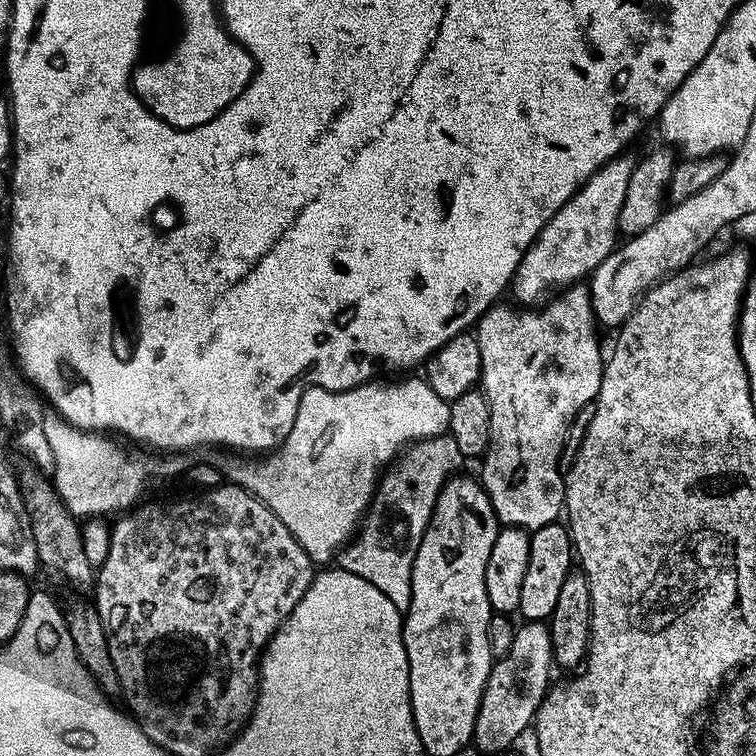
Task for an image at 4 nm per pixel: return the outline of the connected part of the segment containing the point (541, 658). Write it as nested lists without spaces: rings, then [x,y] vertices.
[[[524,622],[515,629],[513,644],[507,653],[499,657],[492,665],[492,673],[484,687],[482,702],[478,710],[478,718],[474,726],[472,739],[475,747],[480,747],[484,752],[504,752],[524,731],[533,727],[536,711],[541,702],[548,695],[550,681],[554,669],[552,654],[552,634],[549,625],[544,622]]]

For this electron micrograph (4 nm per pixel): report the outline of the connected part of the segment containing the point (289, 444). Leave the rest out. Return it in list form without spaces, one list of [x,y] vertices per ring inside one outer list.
[[[416,374],[409,376],[412,376],[409,380],[400,380],[397,384],[369,382],[367,384],[359,384],[356,388],[351,388],[345,392],[327,392],[324,388],[321,388],[319,392],[314,392],[309,387],[303,389],[298,396],[294,424],[288,437],[284,439],[284,443],[263,458],[236,458],[240,460],[234,461],[228,468],[227,479],[259,498],[278,517],[279,521],[294,534],[295,540],[306,550],[307,556],[311,558],[315,565],[320,566],[320,564],[328,561],[331,557],[333,559],[344,544],[353,537],[361,516],[367,511],[368,504],[372,500],[372,495],[375,492],[381,472],[397,457],[397,454],[403,452],[405,448],[415,444],[418,440],[429,440],[431,436],[443,436],[448,432],[448,427],[450,426],[449,401],[438,398],[438,394],[434,394],[434,390],[430,390],[427,379],[420,377],[419,380]]]

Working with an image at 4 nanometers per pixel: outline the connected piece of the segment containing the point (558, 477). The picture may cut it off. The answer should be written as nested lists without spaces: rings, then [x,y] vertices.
[[[583,283],[563,289],[535,310],[511,307],[507,308],[504,302],[497,303],[474,325],[480,351],[479,387],[488,399],[492,427],[492,438],[482,457],[484,469],[478,473],[478,479],[501,525],[535,530],[553,523],[565,507],[566,476],[562,470],[560,473],[563,440],[568,436],[572,419],[587,404],[589,407],[600,393],[605,361],[602,356],[600,360],[596,315],[592,312],[592,299]]]

